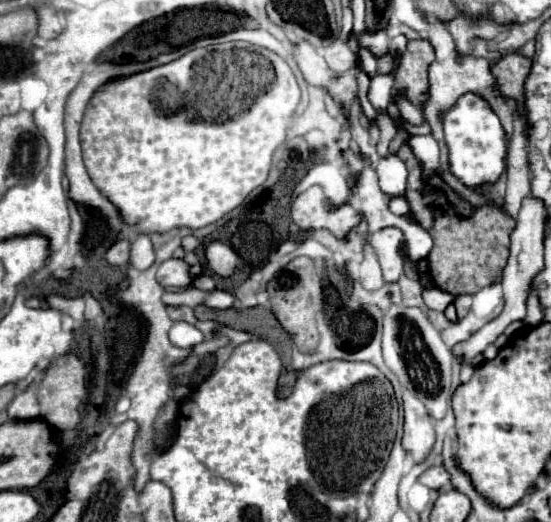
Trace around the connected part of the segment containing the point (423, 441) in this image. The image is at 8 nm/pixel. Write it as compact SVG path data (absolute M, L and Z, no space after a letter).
M404 392L404 438L402 446L412 452L414 460L420 462L428 456L434 446L434 426L426 412L426 406L412 394Z

